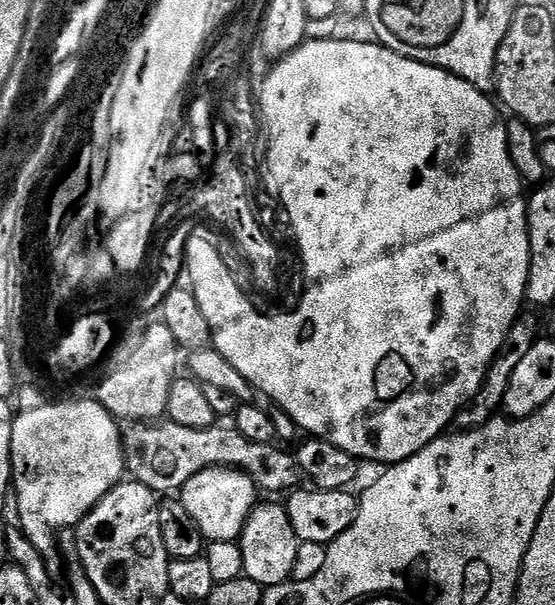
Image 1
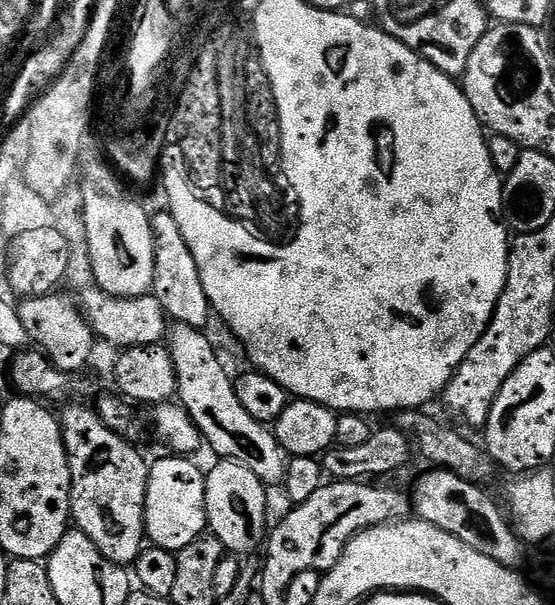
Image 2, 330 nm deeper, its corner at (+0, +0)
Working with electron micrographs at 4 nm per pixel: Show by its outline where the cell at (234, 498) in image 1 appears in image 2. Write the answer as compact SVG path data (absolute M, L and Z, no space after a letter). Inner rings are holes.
M164 454L157 464L151 465L148 474L148 502L144 523L146 525L146 536L155 547L165 548L167 552L179 554L183 548L193 544L195 540L205 535L208 523L208 490L205 469L200 469L195 464L195 459L177 456L175 454Z

